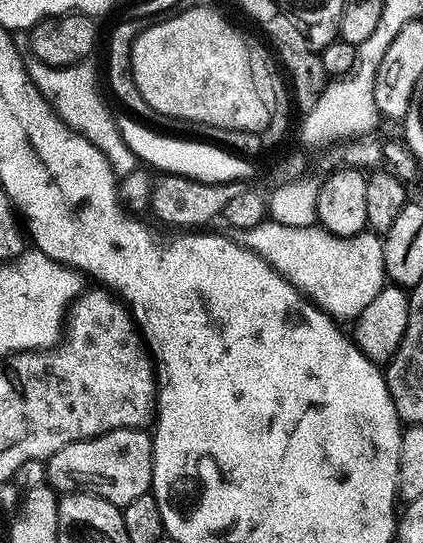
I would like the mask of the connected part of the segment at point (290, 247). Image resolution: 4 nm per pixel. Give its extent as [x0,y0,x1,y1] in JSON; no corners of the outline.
[233,221,387,320]

